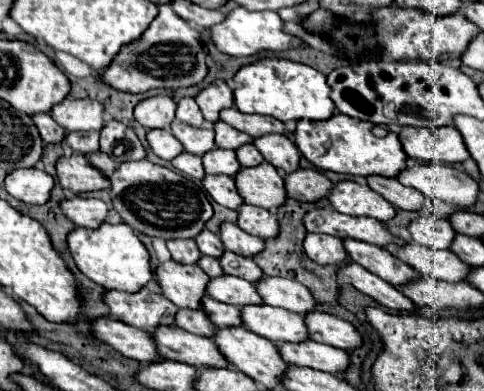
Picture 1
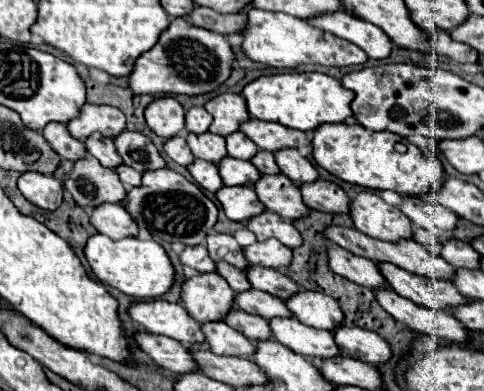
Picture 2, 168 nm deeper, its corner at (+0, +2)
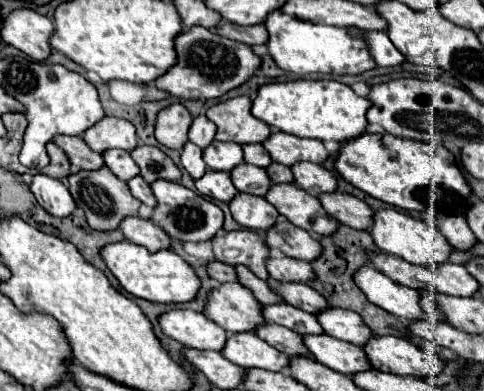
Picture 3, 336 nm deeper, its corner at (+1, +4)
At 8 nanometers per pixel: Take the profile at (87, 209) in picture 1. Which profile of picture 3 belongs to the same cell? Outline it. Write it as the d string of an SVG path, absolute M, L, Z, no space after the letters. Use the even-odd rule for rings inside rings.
M129 216L127 220L123 220L119 230L125 234L129 242L141 244L151 252L169 250L173 244L173 240L167 236L167 232L163 232L163 228L155 226L151 220L141 220L137 216Z

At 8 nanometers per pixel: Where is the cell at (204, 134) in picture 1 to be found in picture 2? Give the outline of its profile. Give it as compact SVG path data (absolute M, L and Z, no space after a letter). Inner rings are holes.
M202 132L202 134L186 134L186 144L190 146L194 158L208 160L212 164L218 164L226 156L226 142L222 136L212 134L212 132Z

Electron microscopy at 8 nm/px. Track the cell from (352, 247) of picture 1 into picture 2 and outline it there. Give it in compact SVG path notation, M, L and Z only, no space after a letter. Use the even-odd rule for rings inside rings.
M378 262L376 266L392 290L416 304L428 306L432 310L448 310L448 306L464 302L464 296L452 286L452 282L438 282L428 276L418 276L396 268L390 262Z

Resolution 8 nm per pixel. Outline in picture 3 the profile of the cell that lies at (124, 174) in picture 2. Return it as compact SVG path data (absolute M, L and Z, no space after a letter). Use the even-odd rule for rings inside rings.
M141 176L131 178L127 184L129 184L129 188L131 188L131 194L133 194L135 198L139 198L143 204L147 204L149 208L155 208L155 206L157 206L157 198L153 196L151 186L149 186Z

